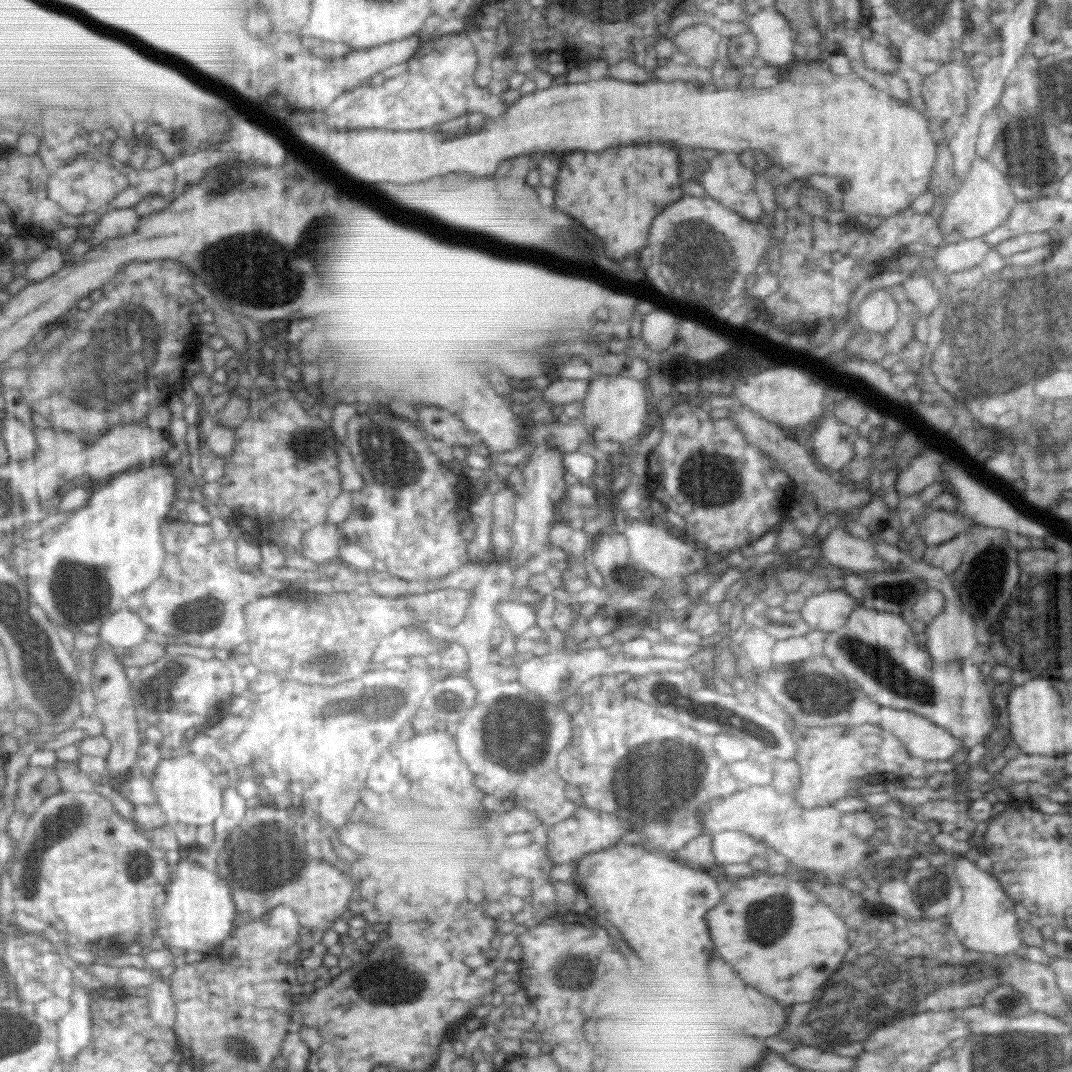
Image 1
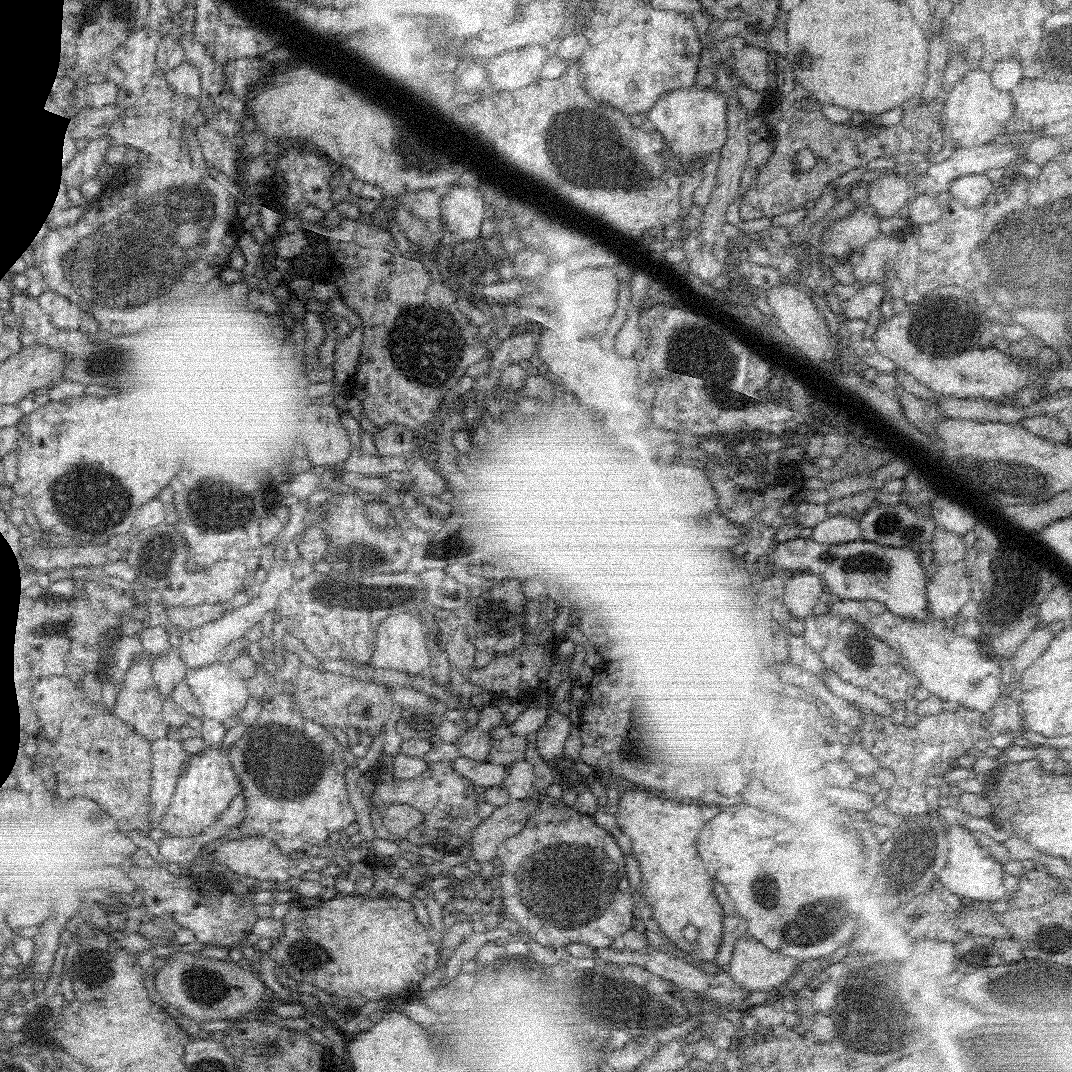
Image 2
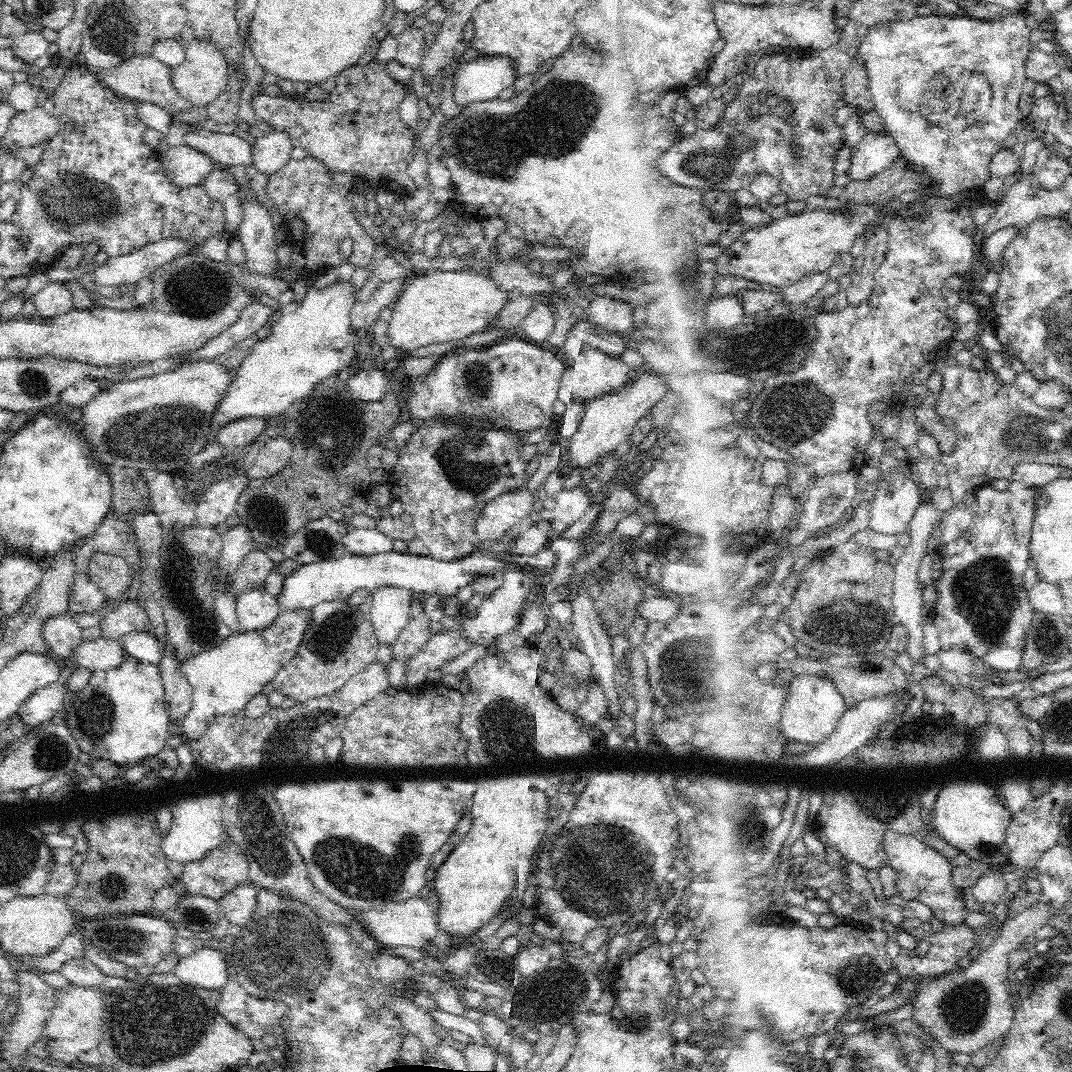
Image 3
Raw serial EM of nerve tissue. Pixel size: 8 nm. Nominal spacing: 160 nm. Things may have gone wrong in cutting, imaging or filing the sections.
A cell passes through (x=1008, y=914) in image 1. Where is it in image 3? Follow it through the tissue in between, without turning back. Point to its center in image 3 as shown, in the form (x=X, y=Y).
(x=196, y=821)

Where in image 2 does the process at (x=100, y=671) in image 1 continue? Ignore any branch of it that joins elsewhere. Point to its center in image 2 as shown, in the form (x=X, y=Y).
(x=139, y=705)

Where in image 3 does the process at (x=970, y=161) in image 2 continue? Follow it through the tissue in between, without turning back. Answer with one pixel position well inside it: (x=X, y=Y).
(x=228, y=150)

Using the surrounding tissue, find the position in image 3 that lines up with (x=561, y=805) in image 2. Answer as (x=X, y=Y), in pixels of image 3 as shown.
(x=615, y=787)

